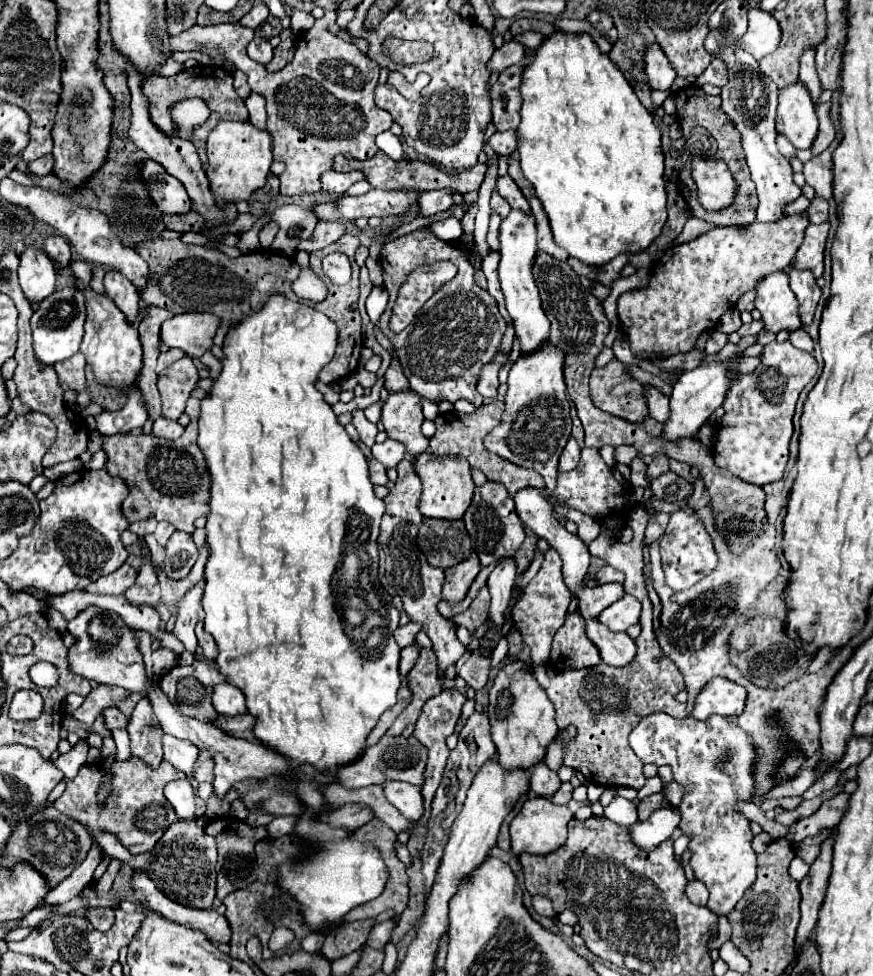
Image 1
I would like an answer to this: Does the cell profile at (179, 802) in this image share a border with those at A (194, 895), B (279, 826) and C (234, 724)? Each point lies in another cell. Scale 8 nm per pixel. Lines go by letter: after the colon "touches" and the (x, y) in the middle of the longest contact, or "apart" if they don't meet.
A: touches (186, 819)
B: apart
C: apart

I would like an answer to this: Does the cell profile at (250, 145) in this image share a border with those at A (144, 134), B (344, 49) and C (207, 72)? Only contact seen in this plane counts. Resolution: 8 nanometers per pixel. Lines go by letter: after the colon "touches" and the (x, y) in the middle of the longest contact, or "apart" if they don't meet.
A: touches (212, 189)
B: touches (272, 142)
C: touches (215, 128)

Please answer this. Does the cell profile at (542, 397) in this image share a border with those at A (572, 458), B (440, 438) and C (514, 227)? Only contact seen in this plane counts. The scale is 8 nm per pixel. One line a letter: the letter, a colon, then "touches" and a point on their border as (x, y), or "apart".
A: touches (560, 455)
B: touches (505, 458)
C: touches (535, 348)

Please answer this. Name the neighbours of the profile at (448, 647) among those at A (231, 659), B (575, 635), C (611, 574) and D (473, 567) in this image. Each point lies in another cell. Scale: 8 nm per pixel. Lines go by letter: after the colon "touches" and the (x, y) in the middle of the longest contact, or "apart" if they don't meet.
A: touches (380, 521)
B: apart
C: apart
D: touches (443, 584)

